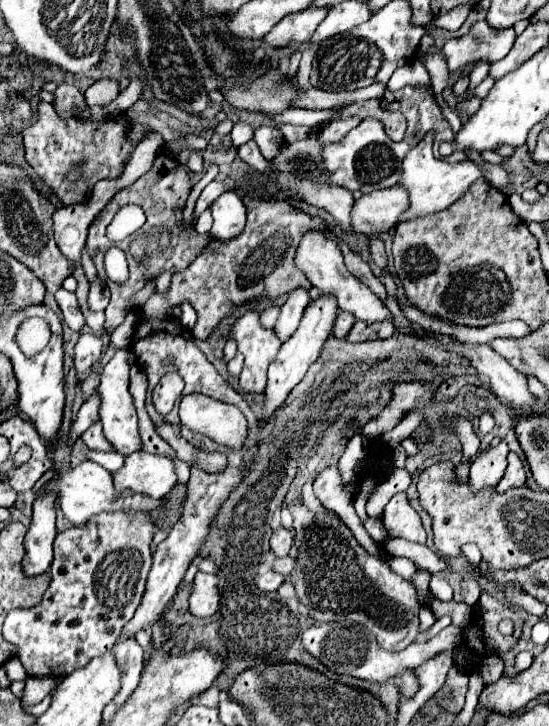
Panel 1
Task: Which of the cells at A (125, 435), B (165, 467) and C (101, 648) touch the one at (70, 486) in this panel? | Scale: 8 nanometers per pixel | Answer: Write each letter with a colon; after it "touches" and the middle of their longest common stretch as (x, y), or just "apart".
A: apart
B: touches (133, 491)
C: touches (113, 512)

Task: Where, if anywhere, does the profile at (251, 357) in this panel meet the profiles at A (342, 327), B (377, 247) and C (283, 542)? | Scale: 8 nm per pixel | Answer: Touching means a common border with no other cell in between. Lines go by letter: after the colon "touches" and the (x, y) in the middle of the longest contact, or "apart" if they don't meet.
A: apart
B: apart
C: apart

